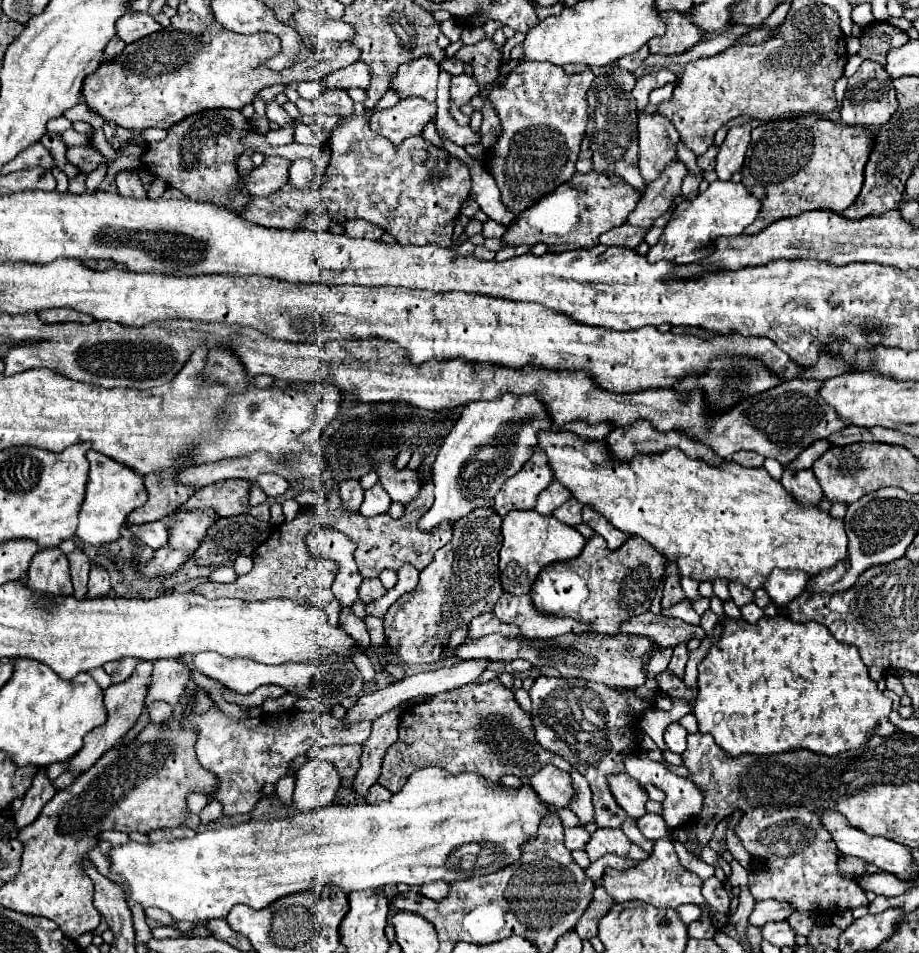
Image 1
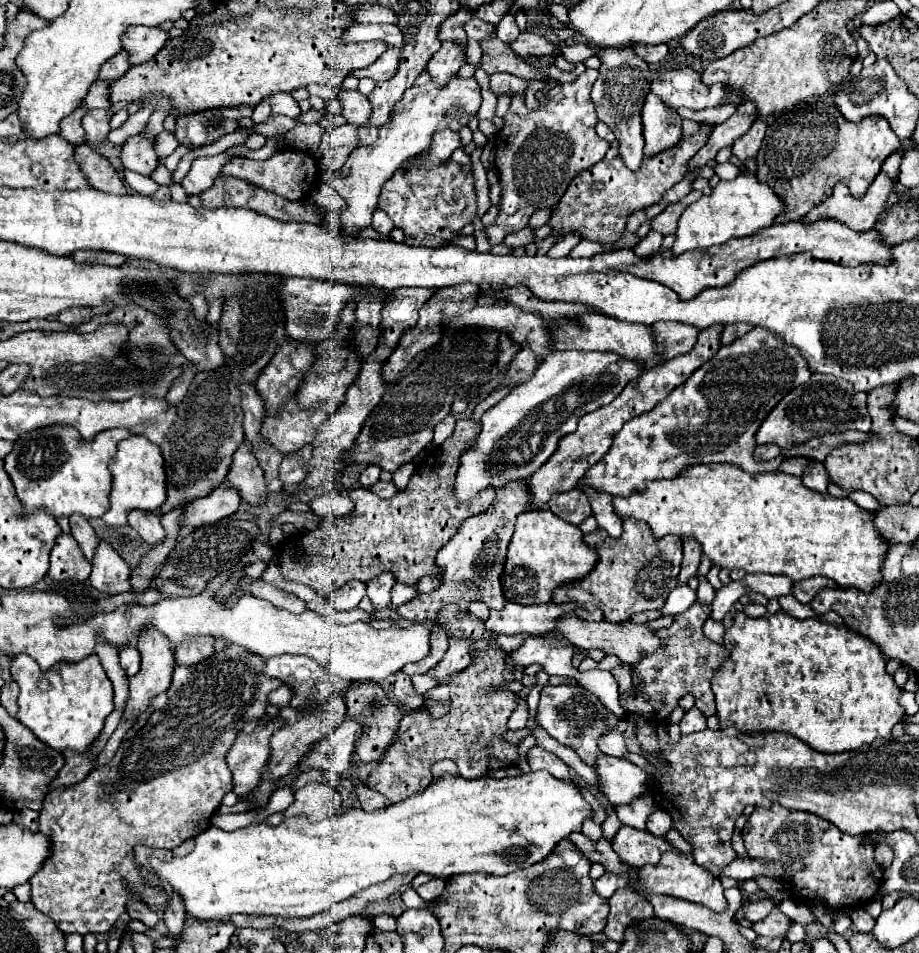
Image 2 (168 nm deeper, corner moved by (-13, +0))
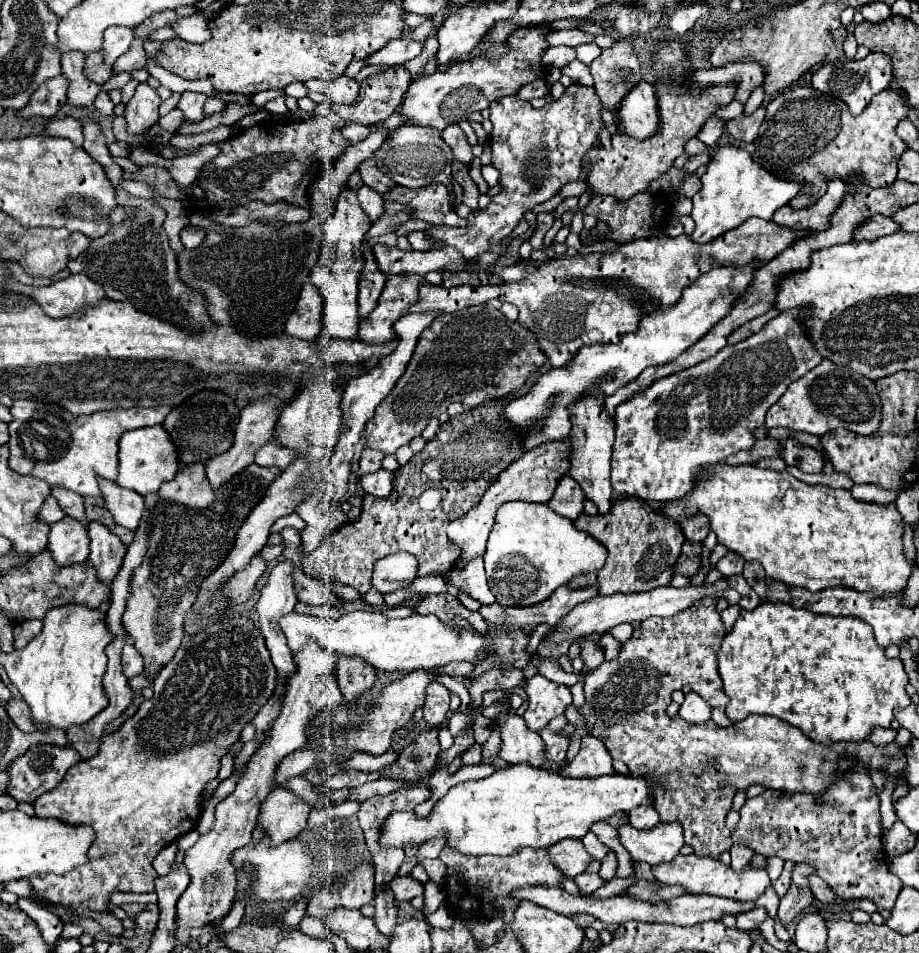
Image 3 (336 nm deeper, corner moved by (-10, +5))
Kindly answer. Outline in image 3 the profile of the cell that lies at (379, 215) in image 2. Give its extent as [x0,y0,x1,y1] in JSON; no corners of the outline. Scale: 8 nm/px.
[357,185,385,221]

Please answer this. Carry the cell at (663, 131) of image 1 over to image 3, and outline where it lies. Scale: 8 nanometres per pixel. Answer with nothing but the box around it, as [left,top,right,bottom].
[617,81,659,139]

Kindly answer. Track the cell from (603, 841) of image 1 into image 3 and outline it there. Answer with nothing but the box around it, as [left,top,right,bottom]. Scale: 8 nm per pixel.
[619,821,685,865]

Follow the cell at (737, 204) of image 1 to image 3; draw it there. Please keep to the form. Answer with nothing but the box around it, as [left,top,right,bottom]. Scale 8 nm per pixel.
[691,145,801,243]

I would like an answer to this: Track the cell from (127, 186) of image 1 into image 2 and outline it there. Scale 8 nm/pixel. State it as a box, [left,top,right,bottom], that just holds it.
[120,134,158,176]

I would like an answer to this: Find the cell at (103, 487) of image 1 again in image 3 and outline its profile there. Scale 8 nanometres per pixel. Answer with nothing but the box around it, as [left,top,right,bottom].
[117,425,179,497]

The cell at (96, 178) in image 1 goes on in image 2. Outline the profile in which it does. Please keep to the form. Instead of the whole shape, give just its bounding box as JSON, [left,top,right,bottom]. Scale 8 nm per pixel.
[82,110,112,148]

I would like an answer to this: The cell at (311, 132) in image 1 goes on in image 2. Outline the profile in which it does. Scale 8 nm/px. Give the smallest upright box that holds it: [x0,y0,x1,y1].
[322,124,358,170]

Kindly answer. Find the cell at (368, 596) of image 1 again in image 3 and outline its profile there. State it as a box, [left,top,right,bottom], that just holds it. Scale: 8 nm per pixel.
[371,553,417,591]

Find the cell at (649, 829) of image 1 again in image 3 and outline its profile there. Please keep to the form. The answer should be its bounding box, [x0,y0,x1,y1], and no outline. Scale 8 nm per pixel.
[629,807,659,829]

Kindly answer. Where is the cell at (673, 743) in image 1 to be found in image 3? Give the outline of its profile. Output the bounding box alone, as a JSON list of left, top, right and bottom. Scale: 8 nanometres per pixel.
[679,691,711,723]

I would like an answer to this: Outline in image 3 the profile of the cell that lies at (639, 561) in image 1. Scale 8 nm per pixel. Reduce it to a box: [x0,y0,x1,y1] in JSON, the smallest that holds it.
[575,497,685,596]

